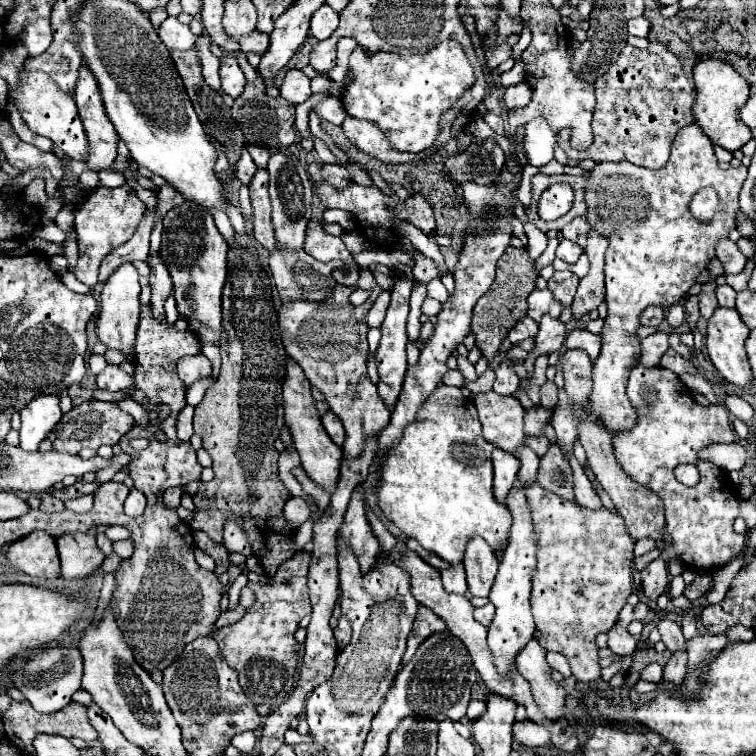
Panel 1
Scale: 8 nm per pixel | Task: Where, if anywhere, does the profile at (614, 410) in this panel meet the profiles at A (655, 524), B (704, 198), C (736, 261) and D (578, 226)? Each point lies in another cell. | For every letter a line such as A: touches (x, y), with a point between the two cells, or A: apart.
A: touches (597, 421)
B: touches (715, 214)
C: touches (716, 244)
D: touches (588, 222)

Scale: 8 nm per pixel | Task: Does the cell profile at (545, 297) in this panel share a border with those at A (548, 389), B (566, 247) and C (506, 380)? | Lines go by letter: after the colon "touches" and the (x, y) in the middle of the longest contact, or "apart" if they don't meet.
A: apart
B: apart
C: apart

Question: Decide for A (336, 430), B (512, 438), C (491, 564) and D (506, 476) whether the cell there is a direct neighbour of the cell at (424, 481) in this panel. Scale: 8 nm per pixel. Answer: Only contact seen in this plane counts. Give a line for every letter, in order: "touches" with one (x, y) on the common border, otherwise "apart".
A: apart
B: touches (481, 424)
C: touches (481, 539)
D: touches (493, 478)

